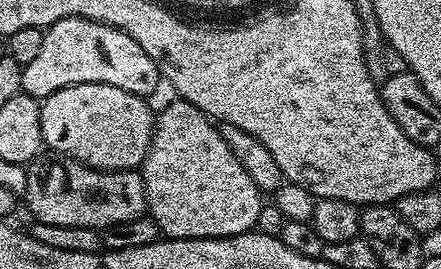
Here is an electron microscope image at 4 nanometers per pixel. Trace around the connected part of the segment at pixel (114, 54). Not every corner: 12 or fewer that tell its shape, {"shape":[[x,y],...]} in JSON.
{"shape":[[81,16],[45,31],[22,91],[162,84],[130,34]]}

